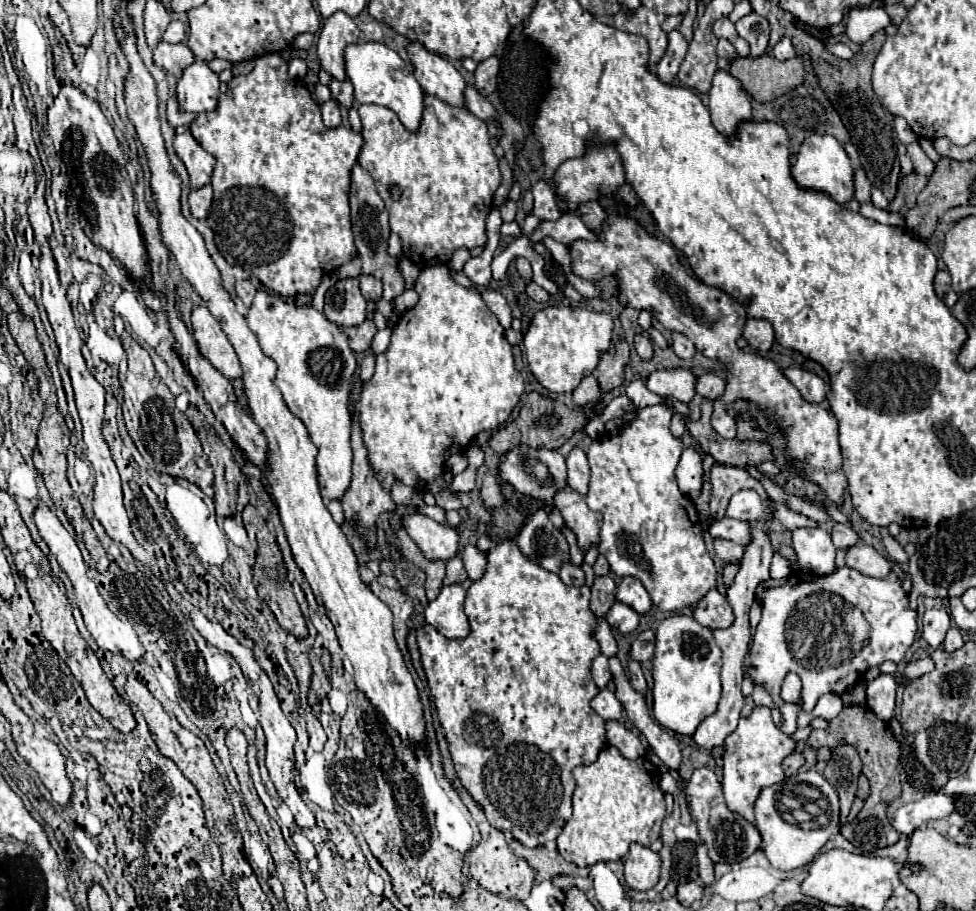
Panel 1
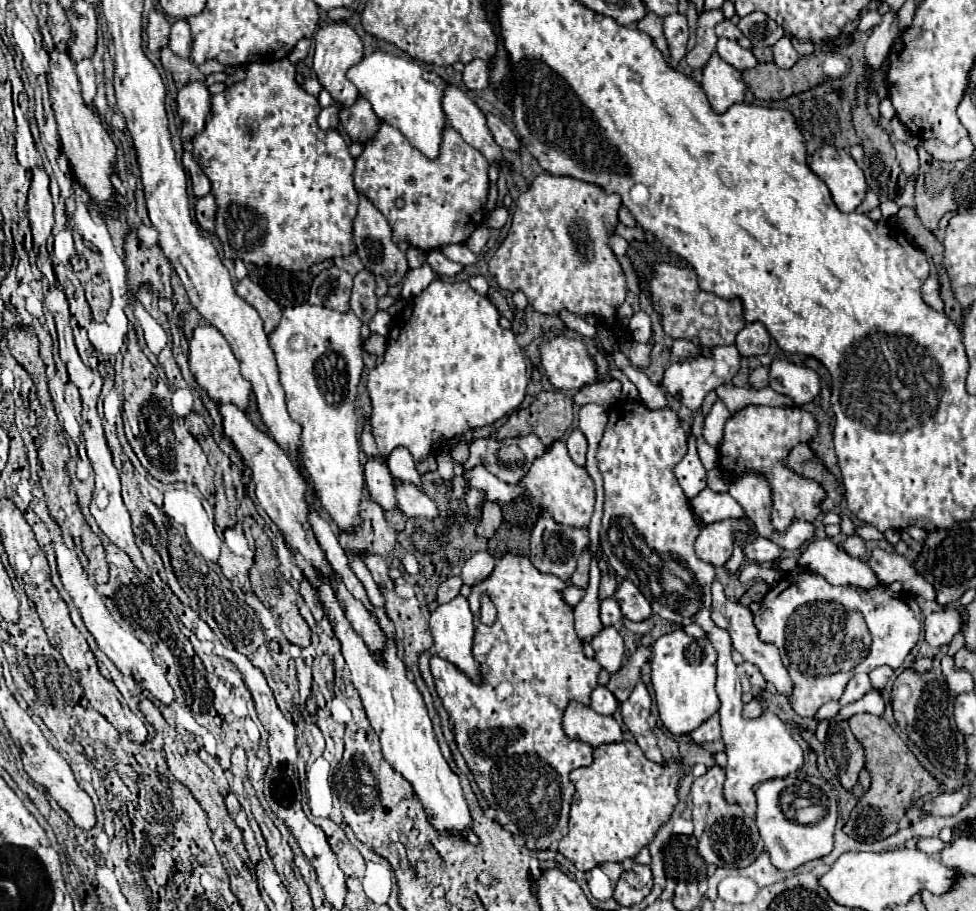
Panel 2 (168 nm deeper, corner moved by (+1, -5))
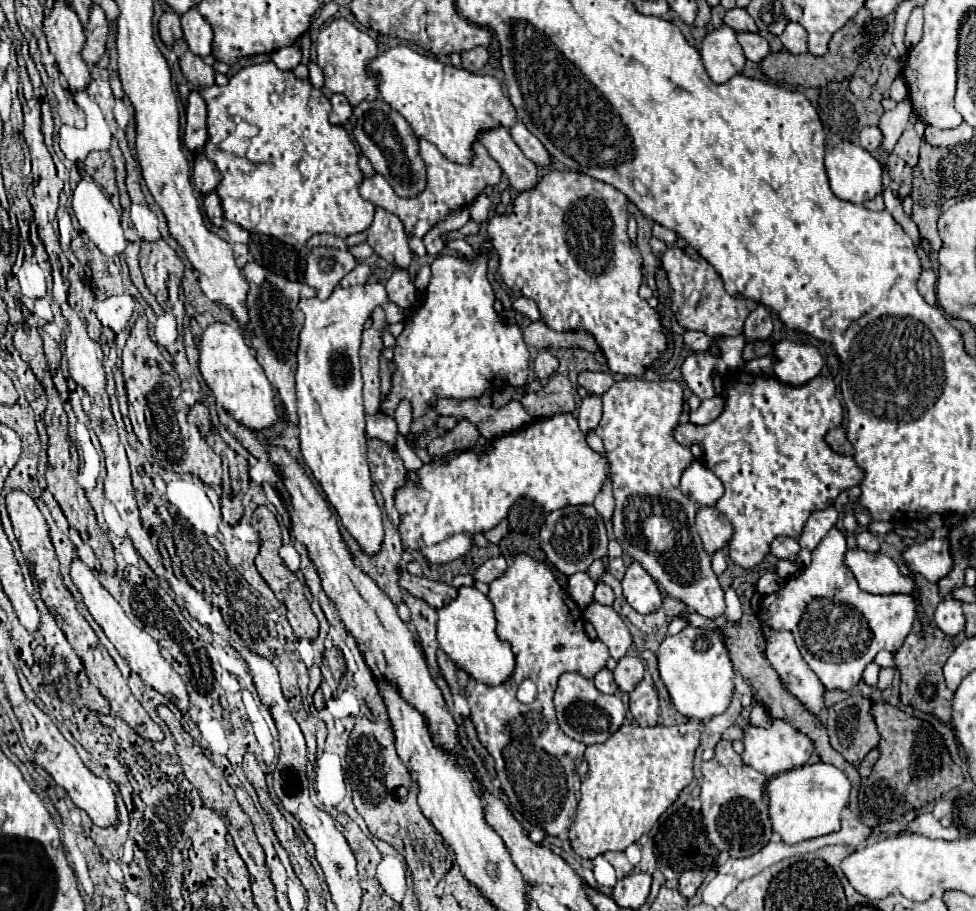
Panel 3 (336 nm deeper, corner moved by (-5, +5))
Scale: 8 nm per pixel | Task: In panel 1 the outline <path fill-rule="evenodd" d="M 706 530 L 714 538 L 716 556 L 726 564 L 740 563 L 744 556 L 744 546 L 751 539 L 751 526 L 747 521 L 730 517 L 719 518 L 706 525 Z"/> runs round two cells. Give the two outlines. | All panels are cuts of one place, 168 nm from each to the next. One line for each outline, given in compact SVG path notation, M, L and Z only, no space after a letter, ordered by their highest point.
M726 516L706 525L706 530L714 540L722 538L743 546L746 546L751 539L751 526L747 521L739 521Z
M718 538L713 542L716 556L726 564L740 563L744 556L744 546L733 541L723 540Z

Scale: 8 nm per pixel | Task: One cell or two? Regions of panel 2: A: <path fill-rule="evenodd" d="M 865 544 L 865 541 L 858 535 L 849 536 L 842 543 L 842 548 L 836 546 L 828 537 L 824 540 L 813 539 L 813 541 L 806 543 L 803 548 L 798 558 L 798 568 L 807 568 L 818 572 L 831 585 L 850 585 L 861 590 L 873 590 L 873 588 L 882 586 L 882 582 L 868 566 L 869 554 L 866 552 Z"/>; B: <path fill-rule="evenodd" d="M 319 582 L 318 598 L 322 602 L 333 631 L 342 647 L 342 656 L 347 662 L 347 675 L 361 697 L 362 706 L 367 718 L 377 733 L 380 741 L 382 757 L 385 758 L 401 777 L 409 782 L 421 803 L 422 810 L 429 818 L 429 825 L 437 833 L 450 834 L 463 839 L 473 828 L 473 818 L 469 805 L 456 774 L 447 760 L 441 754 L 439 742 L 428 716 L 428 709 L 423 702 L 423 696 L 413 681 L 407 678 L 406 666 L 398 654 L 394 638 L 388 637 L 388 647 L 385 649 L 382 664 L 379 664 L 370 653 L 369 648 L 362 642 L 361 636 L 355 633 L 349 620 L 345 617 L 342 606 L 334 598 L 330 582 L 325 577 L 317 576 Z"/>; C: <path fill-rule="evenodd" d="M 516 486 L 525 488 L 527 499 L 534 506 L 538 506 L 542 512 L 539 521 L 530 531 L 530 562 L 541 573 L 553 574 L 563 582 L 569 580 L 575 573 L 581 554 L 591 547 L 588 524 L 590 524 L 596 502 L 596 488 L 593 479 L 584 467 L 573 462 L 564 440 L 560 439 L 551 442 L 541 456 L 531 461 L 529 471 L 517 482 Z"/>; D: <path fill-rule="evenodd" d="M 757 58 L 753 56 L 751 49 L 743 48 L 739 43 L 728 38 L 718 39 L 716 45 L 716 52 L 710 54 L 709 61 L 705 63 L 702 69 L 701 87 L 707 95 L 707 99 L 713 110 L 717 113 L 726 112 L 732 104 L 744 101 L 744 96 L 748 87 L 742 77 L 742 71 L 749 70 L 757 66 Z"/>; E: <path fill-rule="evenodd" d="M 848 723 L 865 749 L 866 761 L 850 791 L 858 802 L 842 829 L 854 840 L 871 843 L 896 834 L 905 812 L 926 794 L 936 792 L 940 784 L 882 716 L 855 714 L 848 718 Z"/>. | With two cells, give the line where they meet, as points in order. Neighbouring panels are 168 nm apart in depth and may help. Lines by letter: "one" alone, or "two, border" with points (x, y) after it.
A: two, border (841, 548), (854, 557), (866, 560)
B: one
C: two, border (541, 516), (548, 516), (554, 521), (568, 525), (587, 526)
D: two, border (716, 50), (723, 59), (741, 71)
E: two, border (865, 767), (869, 772), (869, 787), (857, 798)

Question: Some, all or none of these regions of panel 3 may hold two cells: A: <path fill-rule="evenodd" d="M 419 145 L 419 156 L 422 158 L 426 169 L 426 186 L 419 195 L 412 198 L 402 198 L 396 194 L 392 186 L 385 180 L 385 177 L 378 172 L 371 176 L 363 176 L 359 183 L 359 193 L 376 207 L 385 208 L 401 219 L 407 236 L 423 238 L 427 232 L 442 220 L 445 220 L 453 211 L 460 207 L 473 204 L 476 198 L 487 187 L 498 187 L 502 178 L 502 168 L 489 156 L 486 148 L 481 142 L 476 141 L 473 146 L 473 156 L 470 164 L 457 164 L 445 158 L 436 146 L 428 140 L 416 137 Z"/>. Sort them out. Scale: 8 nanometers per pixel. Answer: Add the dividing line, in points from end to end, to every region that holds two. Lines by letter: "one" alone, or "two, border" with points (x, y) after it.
A: one

